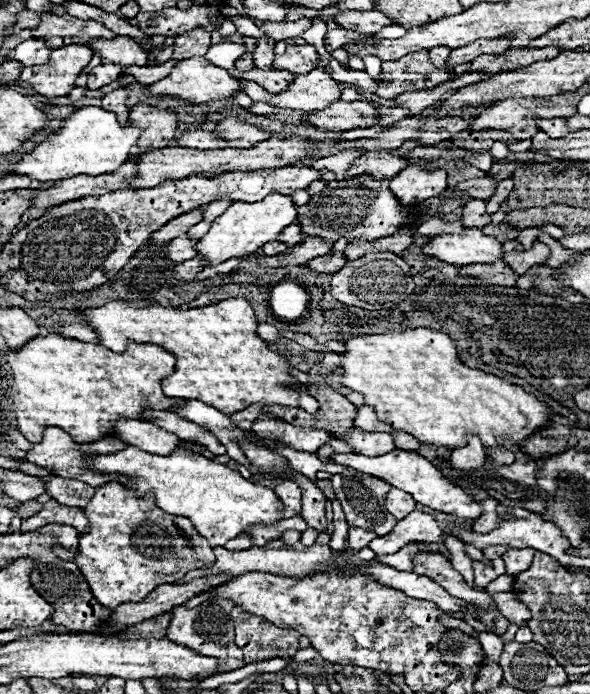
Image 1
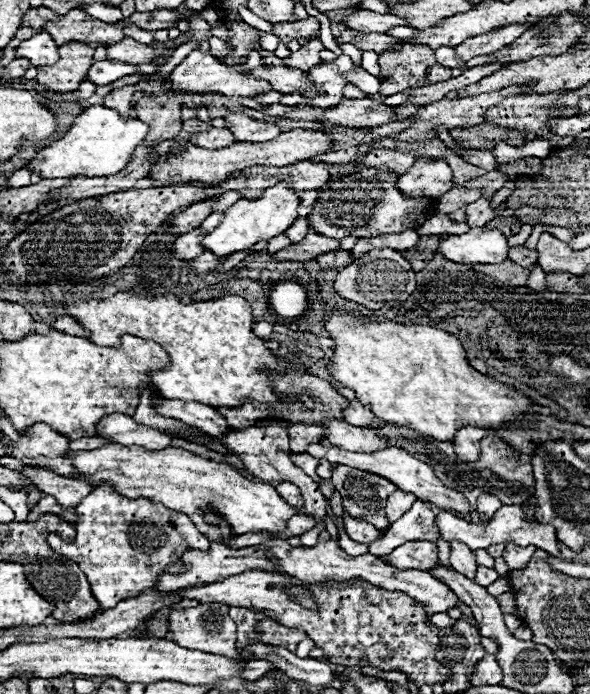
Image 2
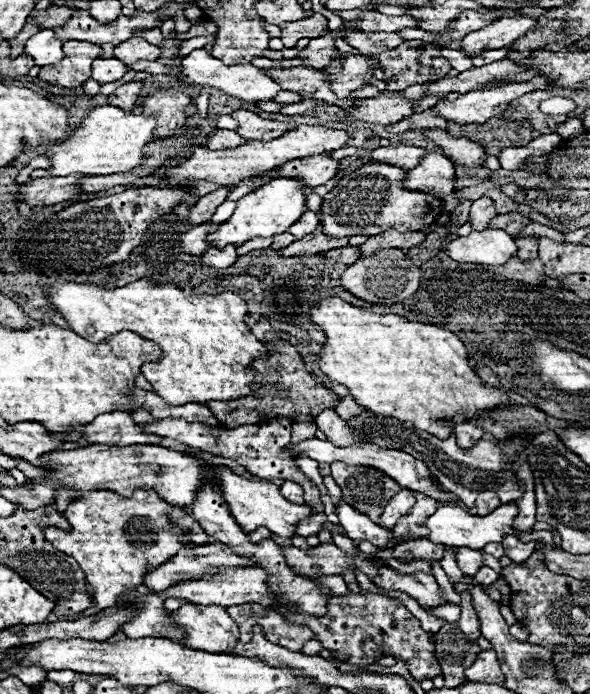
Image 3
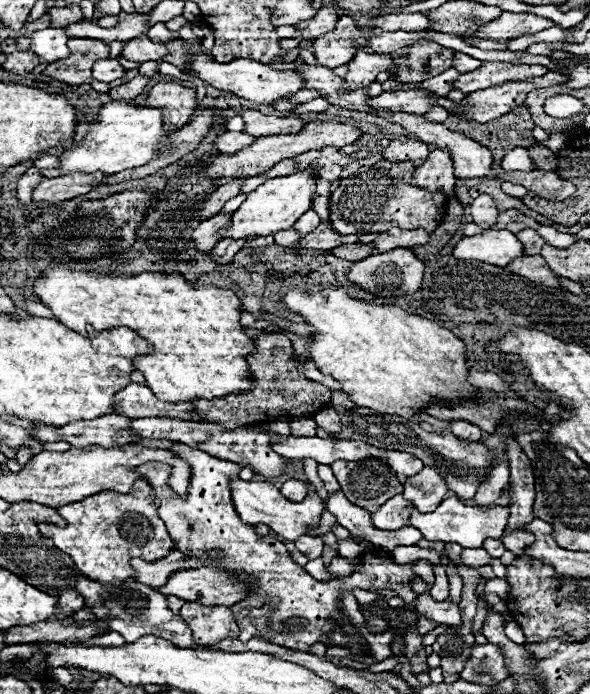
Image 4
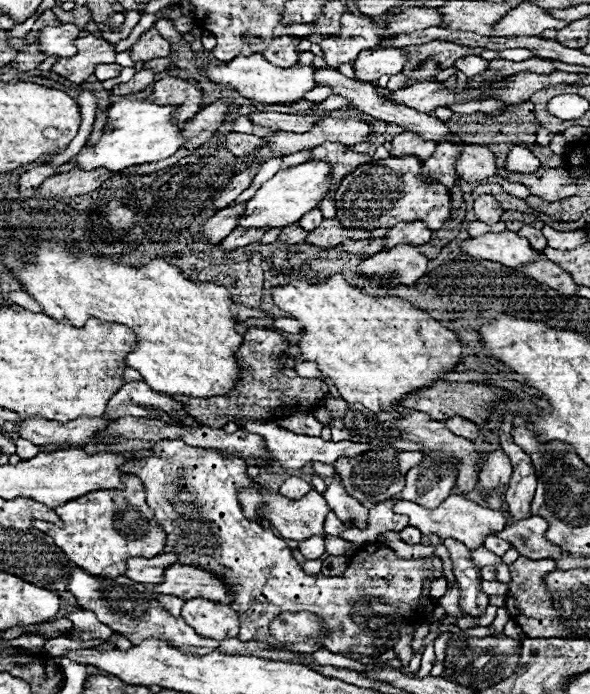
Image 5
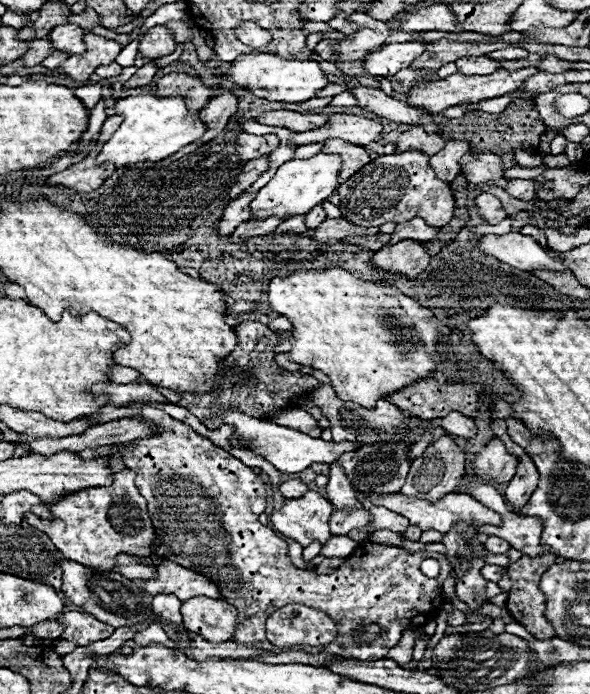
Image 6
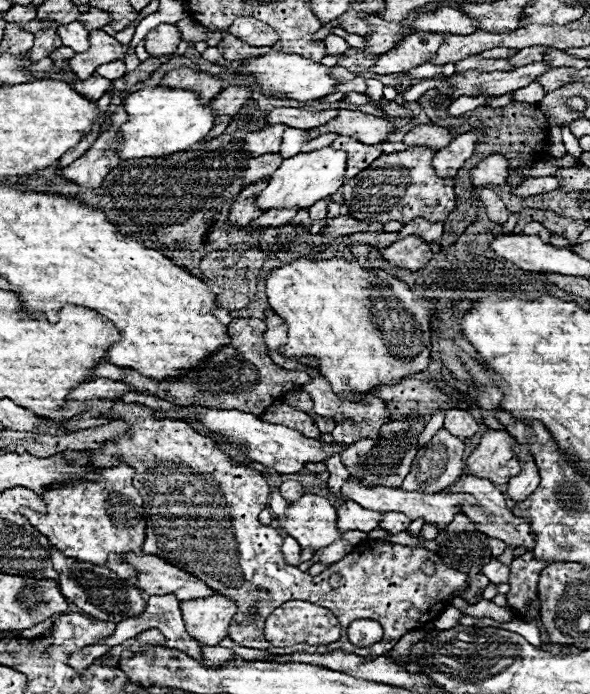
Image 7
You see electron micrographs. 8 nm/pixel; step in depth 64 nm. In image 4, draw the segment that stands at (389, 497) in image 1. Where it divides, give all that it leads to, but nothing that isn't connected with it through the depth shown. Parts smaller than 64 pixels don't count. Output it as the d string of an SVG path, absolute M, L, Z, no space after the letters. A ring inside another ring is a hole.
M402 494L392 496L378 512L372 514L372 522L380 530L396 530L408 526L408 518L414 504L406 500Z

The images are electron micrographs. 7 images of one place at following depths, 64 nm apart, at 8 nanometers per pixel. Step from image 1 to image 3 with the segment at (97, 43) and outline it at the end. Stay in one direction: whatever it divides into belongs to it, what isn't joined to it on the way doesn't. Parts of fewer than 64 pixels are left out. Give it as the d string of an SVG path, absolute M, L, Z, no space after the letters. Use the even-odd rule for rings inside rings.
M130 38L114 48L114 56L124 64L134 64L138 60L158 60L160 48L148 44L144 38Z

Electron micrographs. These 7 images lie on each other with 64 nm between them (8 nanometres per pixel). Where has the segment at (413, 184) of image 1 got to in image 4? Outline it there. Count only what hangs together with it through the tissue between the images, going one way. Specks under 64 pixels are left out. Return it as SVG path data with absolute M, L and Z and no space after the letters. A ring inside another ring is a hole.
M434 148L426 158L426 162L418 166L412 176L412 184L418 184L420 188L428 188L428 190L440 188L440 192L444 192L448 198L454 196L454 182L456 176L454 176L450 152L442 148Z

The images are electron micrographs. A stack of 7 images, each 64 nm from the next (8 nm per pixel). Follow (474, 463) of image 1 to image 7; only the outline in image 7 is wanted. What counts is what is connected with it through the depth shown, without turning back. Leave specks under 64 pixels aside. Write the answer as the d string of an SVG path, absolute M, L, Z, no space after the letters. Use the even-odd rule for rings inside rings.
M452 408L446 412L444 428L448 428L448 432L452 432L458 438L470 438L478 432L478 424L470 416L470 412L458 410L458 408Z

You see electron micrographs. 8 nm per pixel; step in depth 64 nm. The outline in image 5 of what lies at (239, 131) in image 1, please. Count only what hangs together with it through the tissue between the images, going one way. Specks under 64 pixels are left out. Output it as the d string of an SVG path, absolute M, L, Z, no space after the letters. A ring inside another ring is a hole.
M252 112L250 122L274 132L308 132L320 116L296 116L296 114L278 114L278 112Z

